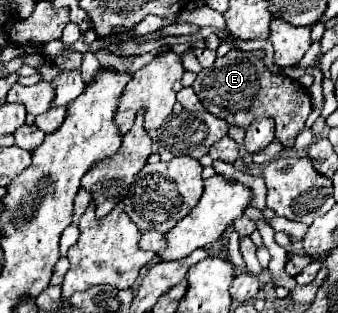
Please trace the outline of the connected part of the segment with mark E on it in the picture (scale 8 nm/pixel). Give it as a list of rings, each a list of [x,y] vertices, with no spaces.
[[[230,50],[210,68],[204,68],[194,80],[192,88],[198,94],[204,110],[208,110],[212,116],[226,120],[234,128],[248,128],[256,116],[270,116],[276,122],[276,138],[284,146],[294,146],[296,136],[300,134],[306,124],[306,118],[312,112],[310,94],[300,82],[284,74],[268,72],[262,62],[262,56],[262,50],[256,52],[256,58],[254,52]]]

